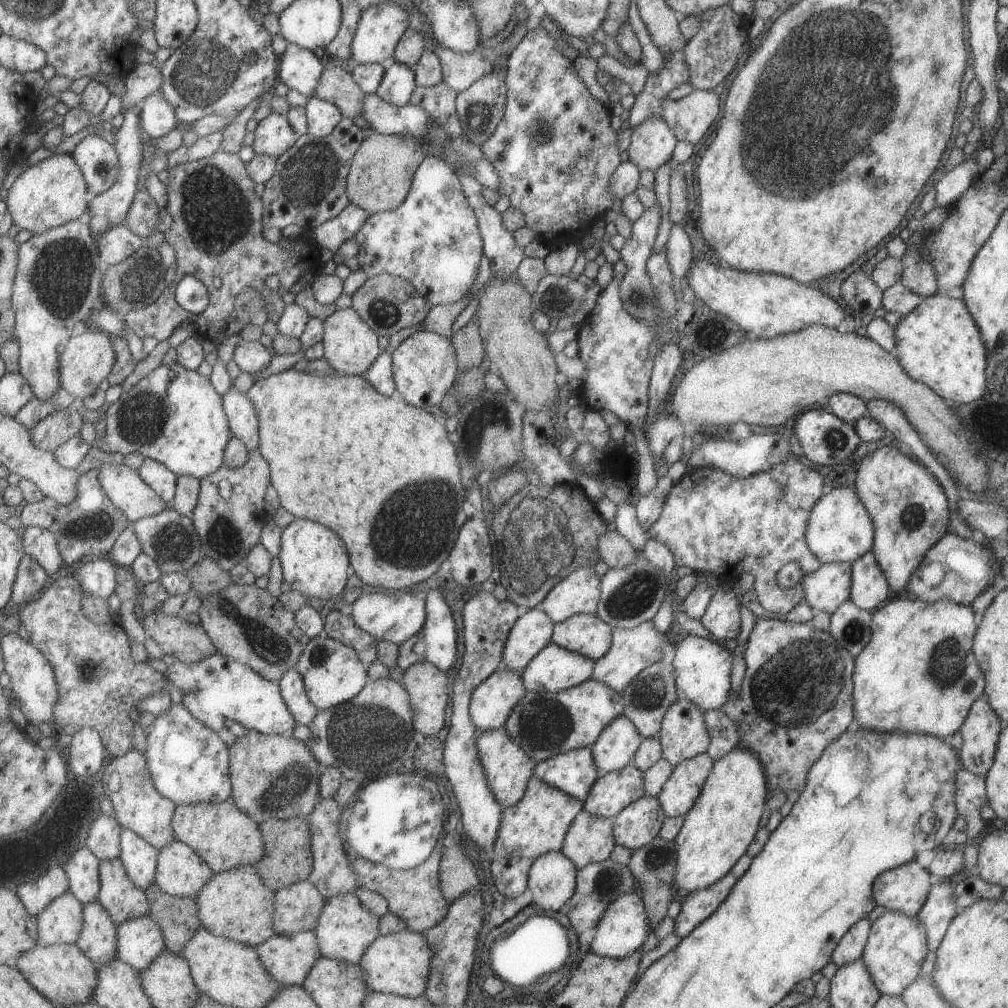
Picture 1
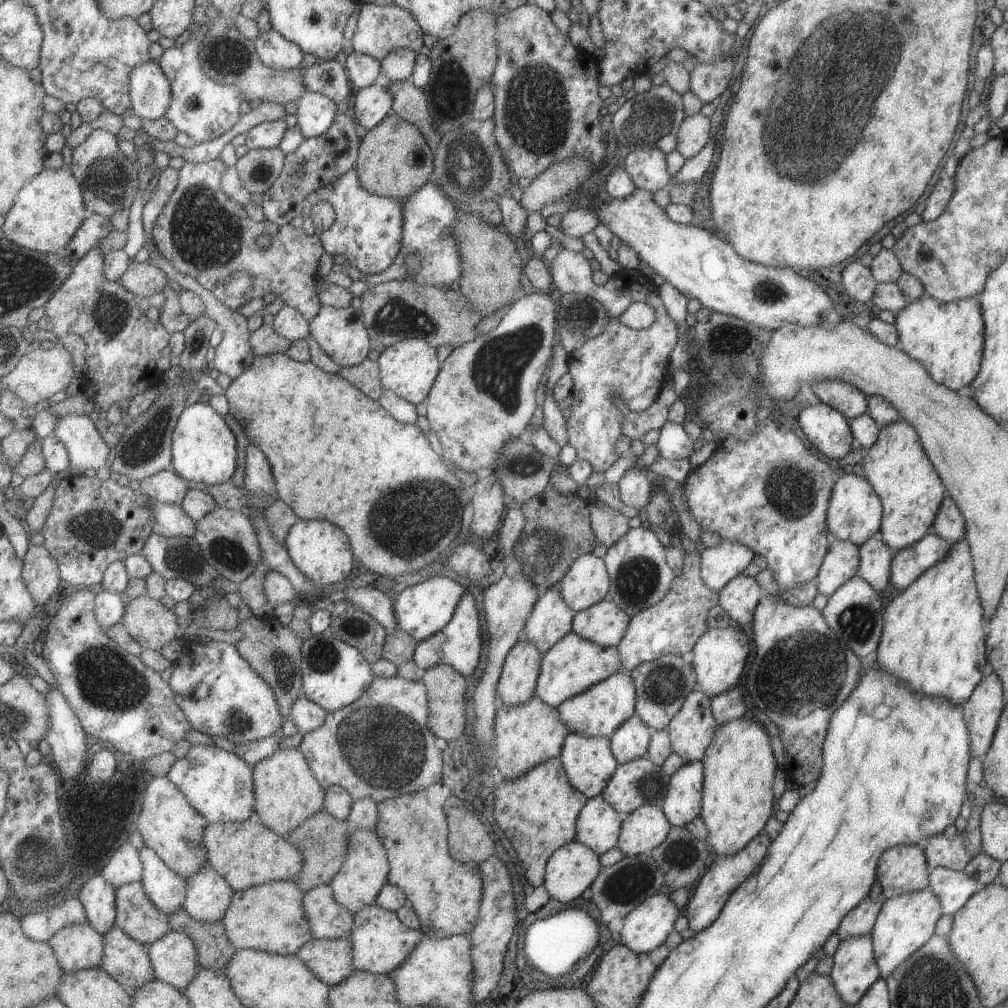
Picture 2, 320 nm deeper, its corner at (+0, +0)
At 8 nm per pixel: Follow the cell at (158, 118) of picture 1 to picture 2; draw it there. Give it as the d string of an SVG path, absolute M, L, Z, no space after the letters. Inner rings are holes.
M156 60L132 70L130 93L132 108L142 120L165 117L174 99L172 82Z

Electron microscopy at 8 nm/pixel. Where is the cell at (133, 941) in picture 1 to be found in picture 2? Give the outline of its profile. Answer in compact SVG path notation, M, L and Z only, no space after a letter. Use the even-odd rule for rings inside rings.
M171 931L148 947L157 979L182 991L189 988L203 968L200 950L188 934Z

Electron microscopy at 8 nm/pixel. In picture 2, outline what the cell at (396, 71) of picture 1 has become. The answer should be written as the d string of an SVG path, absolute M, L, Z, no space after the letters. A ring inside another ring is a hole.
M382 81L355 92L354 114L359 127L367 132L381 124L393 112L392 92Z

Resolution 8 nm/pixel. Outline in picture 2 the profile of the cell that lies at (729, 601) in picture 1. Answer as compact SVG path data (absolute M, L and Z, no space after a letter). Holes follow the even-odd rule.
M739 573L718 590L717 594L718 605L725 614L736 626L745 629L745 624L752 621L755 605L762 597L763 590L753 577Z

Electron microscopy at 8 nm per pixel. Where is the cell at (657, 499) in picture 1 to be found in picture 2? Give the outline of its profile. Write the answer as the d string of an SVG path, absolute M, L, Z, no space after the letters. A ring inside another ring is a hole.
M645 523L629 528L615 544L609 546L602 559L610 578L605 599L613 601L629 619L655 604L674 579L673 571L666 563L664 546Z

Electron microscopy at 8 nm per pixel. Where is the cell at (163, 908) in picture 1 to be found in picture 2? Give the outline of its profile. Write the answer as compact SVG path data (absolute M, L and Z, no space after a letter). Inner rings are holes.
M183 908L170 918L173 931L188 934L200 950L200 964L215 972L225 971L238 948L232 944L223 921L204 923Z

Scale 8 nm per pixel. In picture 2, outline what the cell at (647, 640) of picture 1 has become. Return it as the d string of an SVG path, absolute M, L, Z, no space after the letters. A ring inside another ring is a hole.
M687 542L681 566L680 573L674 575L667 592L655 604L628 620L627 630L615 647L622 672L629 672L642 662L654 661L666 654L685 654L692 650L697 639L707 630L707 610L718 604L718 594L703 582L700 553Z

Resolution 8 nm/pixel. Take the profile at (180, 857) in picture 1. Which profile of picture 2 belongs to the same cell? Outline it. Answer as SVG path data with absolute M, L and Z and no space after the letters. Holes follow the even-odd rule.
M211 864L186 881L188 893L184 908L187 912L204 923L223 921L236 894L229 881Z

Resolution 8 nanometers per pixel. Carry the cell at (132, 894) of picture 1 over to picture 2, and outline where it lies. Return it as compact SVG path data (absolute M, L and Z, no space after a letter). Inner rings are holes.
M142 881L123 885L116 893L116 926L124 929L129 936L152 945L173 931L170 918L157 908Z

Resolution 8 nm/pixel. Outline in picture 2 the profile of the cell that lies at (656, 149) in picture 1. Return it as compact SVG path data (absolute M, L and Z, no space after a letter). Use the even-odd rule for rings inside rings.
M658 148L631 151L622 163L636 188L650 193L665 188L672 177L666 169L665 155Z

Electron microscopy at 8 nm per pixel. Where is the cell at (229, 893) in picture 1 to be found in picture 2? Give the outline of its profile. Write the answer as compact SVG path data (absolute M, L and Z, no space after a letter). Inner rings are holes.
M275 881L247 891L236 891L223 922L233 945L280 955L297 955L314 938L304 898L306 892L295 881Z

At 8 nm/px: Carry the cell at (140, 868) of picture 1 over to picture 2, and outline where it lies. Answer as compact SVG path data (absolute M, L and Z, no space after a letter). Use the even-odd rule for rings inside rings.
M146 846L140 851L140 855L145 869L141 881L148 895L168 917L178 913L187 901L187 881L179 876L154 848Z

